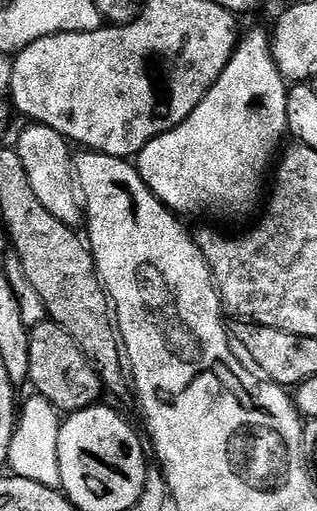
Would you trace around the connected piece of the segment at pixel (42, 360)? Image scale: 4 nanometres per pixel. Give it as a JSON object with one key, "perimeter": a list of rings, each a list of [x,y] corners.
{"perimeter":[[[43,320],[40,326],[32,325],[30,331],[29,382],[35,385],[34,393],[52,402],[64,415],[96,405],[102,399],[99,397],[104,397],[105,387],[91,361],[76,344],[75,337],[50,320]]]}

